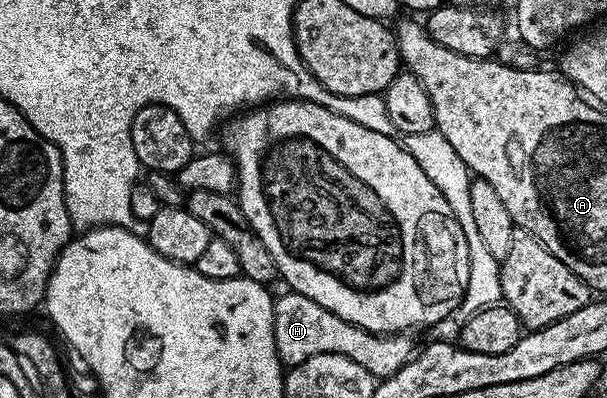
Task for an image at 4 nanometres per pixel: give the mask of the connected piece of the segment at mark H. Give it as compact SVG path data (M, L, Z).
M288 290L285 296L275 297L274 310L274 346L281 364L288 368L306 362L306 358L318 354L342 354L358 366L362 366L373 378L383 378L394 374L400 367L411 360L414 355L411 335L381 334L362 330L342 318L338 314L330 314L318 302L306 298L302 294Z

